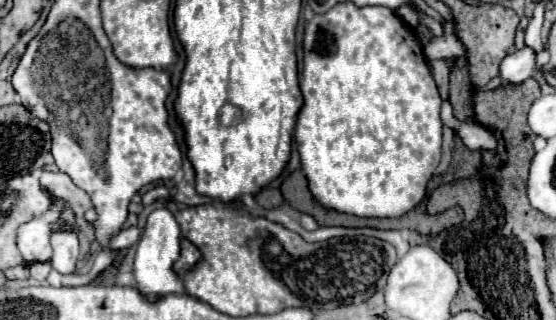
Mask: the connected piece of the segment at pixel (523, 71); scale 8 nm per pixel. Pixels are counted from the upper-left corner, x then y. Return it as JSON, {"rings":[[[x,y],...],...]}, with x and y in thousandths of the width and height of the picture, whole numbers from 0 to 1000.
{"rings":[[[955,150],[926,156],[923,169],[908,175],[897,206],[897,238],[905,244],[908,269],[926,269],[955,244],[962,225],[962,163]]]}

